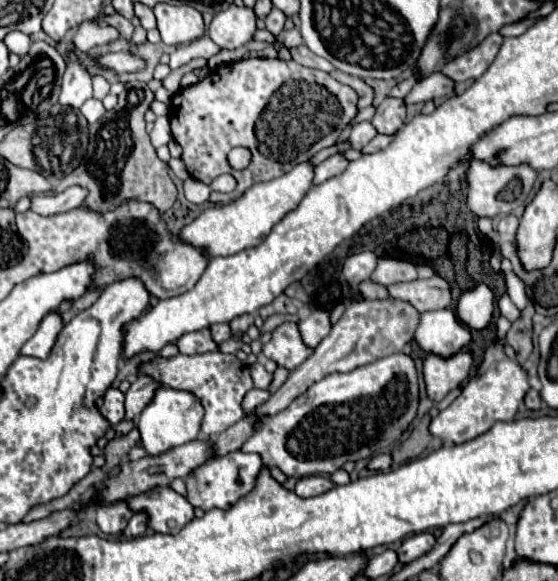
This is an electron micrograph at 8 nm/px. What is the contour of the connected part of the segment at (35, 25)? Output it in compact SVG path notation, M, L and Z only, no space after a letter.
M30 16L30 20L20 20L18 22L18 30L24 34L34 34L41 30L42 16Z

